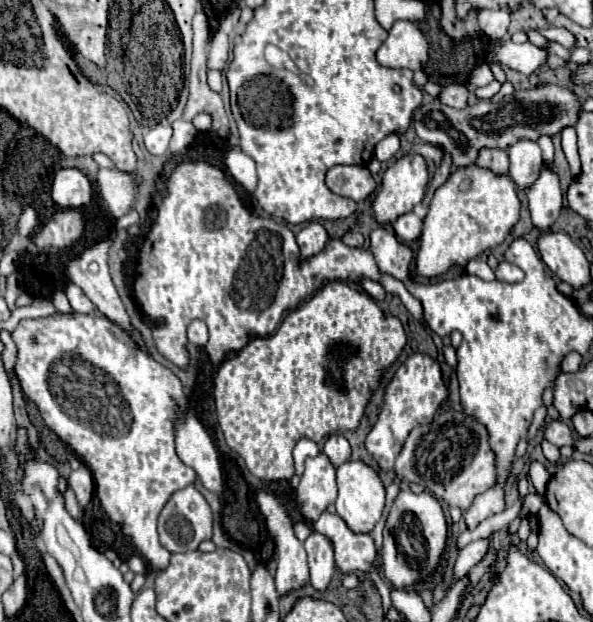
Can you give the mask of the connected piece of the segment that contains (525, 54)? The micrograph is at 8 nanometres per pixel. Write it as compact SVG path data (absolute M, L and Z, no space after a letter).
M506 42L498 46L498 54L496 54L496 62L508 64L510 68L526 76L534 74L540 66L546 64L546 60L548 60L548 50L532 42L524 42L524 44Z

